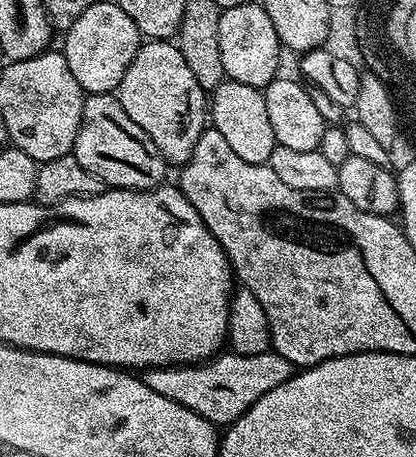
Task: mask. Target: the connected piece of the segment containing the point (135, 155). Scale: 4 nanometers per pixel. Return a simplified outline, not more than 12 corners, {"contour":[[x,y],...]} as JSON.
{"contour":[[111,93],[84,98],[73,153],[108,188],[152,191],[169,164]]}

